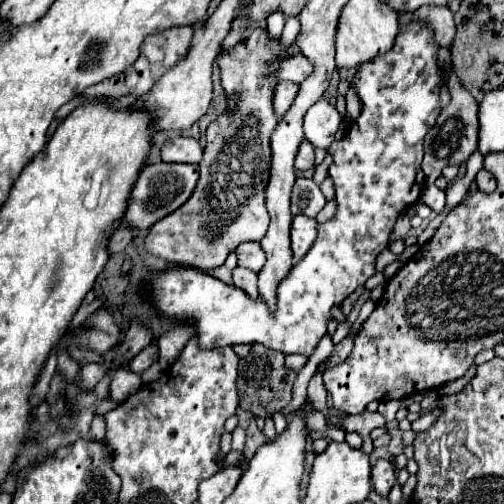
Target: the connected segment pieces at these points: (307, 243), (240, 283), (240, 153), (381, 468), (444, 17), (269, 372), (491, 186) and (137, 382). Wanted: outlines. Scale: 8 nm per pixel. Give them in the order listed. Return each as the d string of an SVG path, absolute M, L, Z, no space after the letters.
M297 215L291 225L291 249L295 263L307 255L317 237L317 221L305 215Z
M235 267L233 269L233 285L243 289L253 299L255 299L255 295L259 295L259 291L257 291L257 273L255 271L247 271L243 267Z
M255 29L249 39L243 39L231 51L219 53L217 65L221 69L223 89L227 93L239 91L243 97L233 119L223 113L207 127L207 145L199 167L203 169L201 173L215 171L215 179L203 175L191 199L151 227L145 239L145 249L151 255L207 271L223 265L239 243L261 241L267 233L269 215L265 209L265 187L271 165L269 137L277 125L271 97L277 85L277 67L287 53L271 63L271 73L267 77L263 77L263 73L267 71L267 59L277 55L277 51L279 43L271 41L263 29Z
M377 459L375 461L375 467L371 471L371 481L373 481L373 487L375 491L381 495L381 497L387 497L391 487L395 485L395 471L393 471L393 465L385 459Z
M431 5L431 7L421 7L419 11L413 13L413 19L419 19L423 23L429 23L435 31L435 39L441 47L451 47L453 37L455 37L455 21L453 13L447 5Z
M253 345L249 357L239 359L239 377L237 377L237 393L239 407L251 411L257 417L271 417L275 411L281 411L291 401L291 389L297 373L285 367L285 355L277 351L277 357L265 357L265 347Z
M481 169L475 177L475 183L481 191L485 193L493 193L497 189L497 183L495 183L495 177L491 175L485 169Z
M117 369L109 385L109 399L113 399L115 403L121 403L129 395L133 395L139 387L141 387L141 379L137 373L129 369Z

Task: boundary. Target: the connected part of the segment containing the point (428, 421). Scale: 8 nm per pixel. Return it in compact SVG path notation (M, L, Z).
M438 407L434 408L428 415L425 414L412 423L412 430L419 433L429 429L429 427L436 421L437 417L441 415L442 411Z

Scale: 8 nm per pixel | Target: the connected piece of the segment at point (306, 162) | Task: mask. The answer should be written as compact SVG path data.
M303 141L301 147L299 147L299 153L297 153L297 157L295 157L295 169L301 169L301 171L311 169L311 167L313 167L313 159L315 159L315 153L313 153L311 143Z

